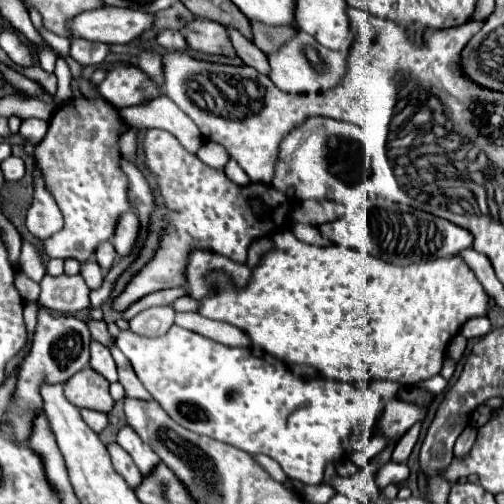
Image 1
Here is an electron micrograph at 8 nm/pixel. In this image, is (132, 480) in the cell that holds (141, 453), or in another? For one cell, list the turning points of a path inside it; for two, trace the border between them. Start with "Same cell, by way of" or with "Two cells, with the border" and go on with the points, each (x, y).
Two cells, with the border (117, 442), (119, 446), (123, 447), (123, 450), (127, 451), (127, 454), (131, 455), (135, 466), (138, 466), (139, 472), (144, 477)

